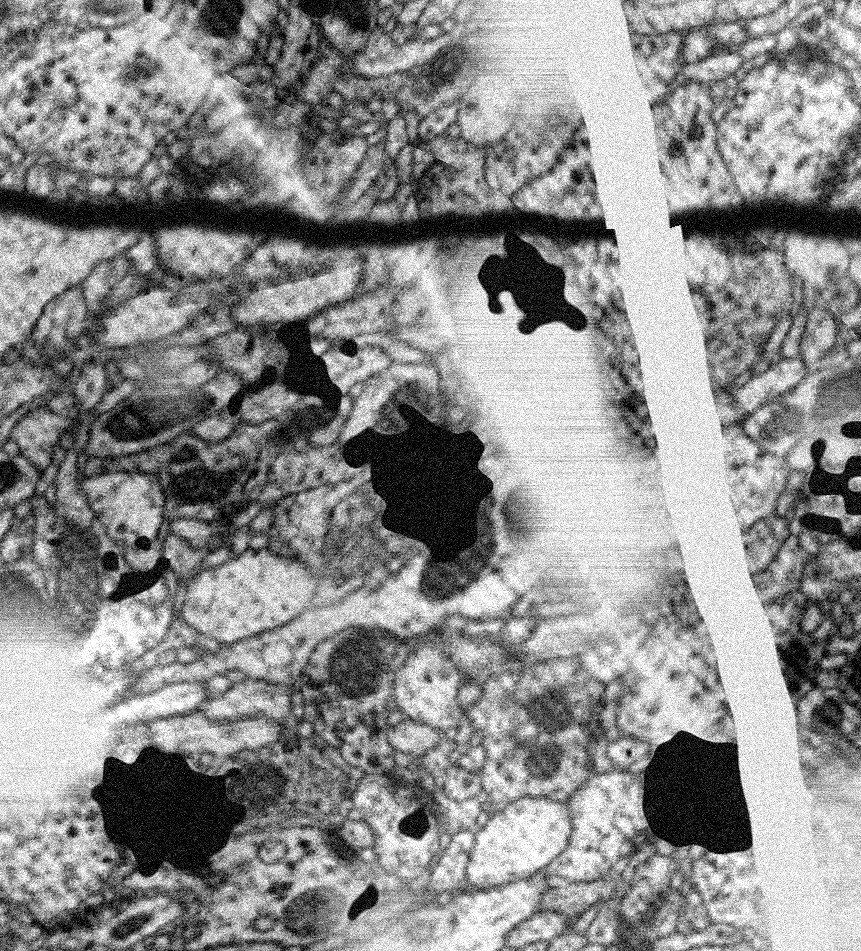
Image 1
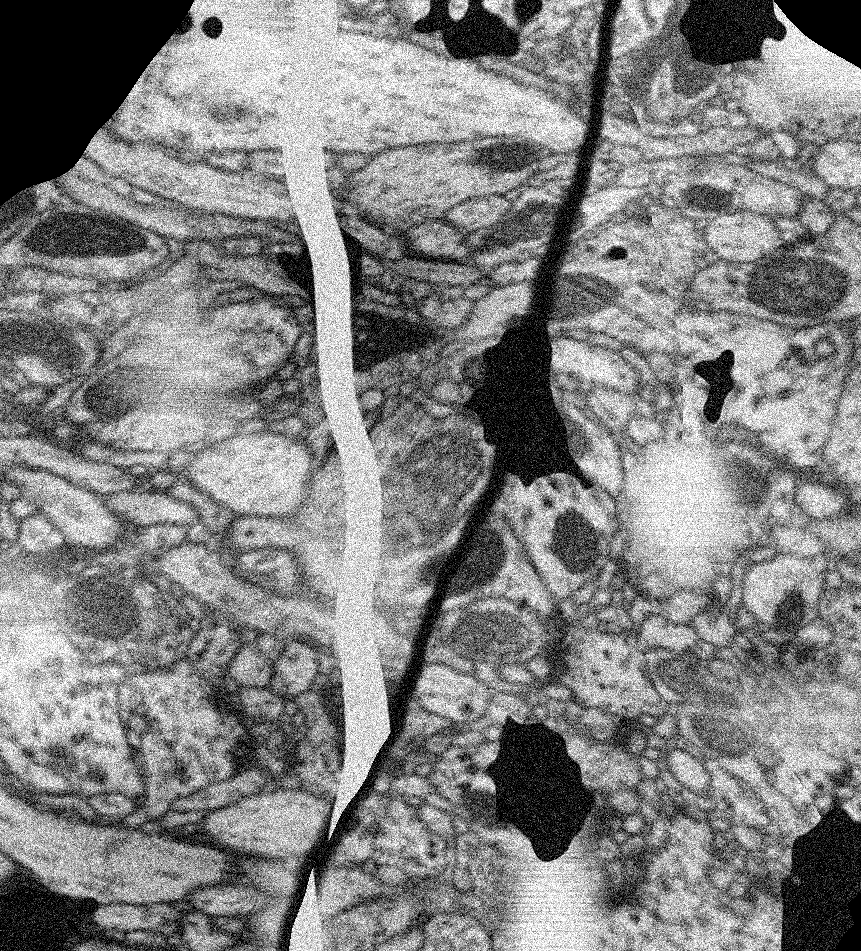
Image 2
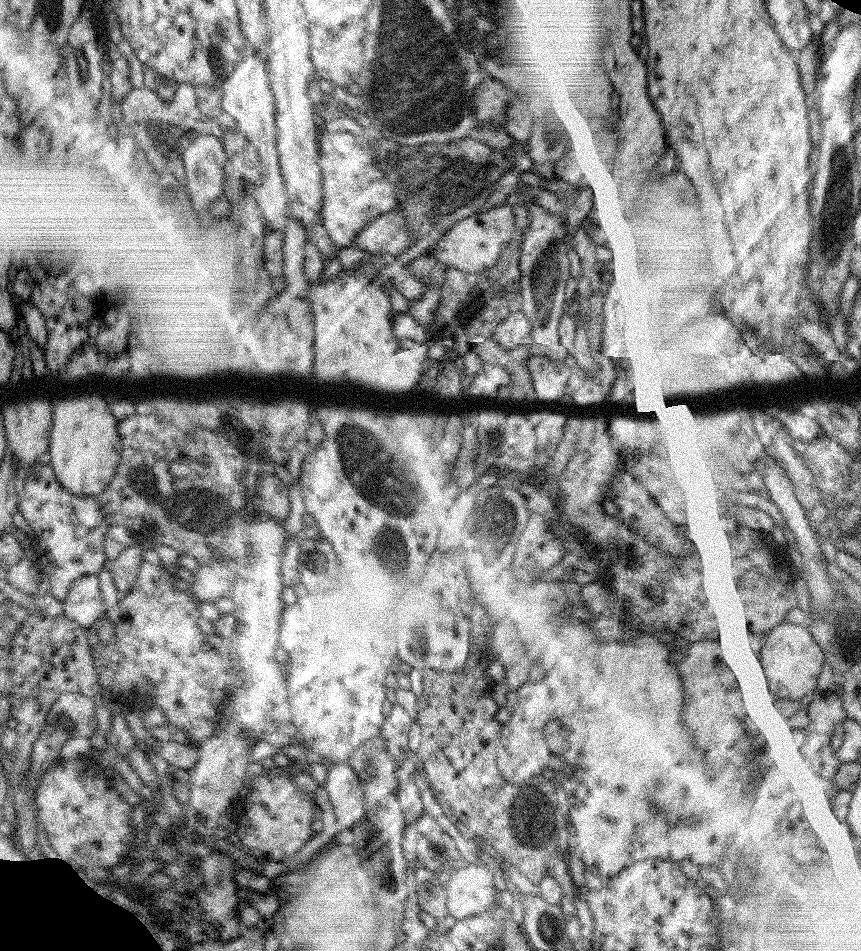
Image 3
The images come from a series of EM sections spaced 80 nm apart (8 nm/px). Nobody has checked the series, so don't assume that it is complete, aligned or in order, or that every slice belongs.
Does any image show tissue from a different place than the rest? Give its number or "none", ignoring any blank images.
none

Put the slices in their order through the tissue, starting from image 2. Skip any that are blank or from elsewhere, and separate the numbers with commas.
2, 1, 3

